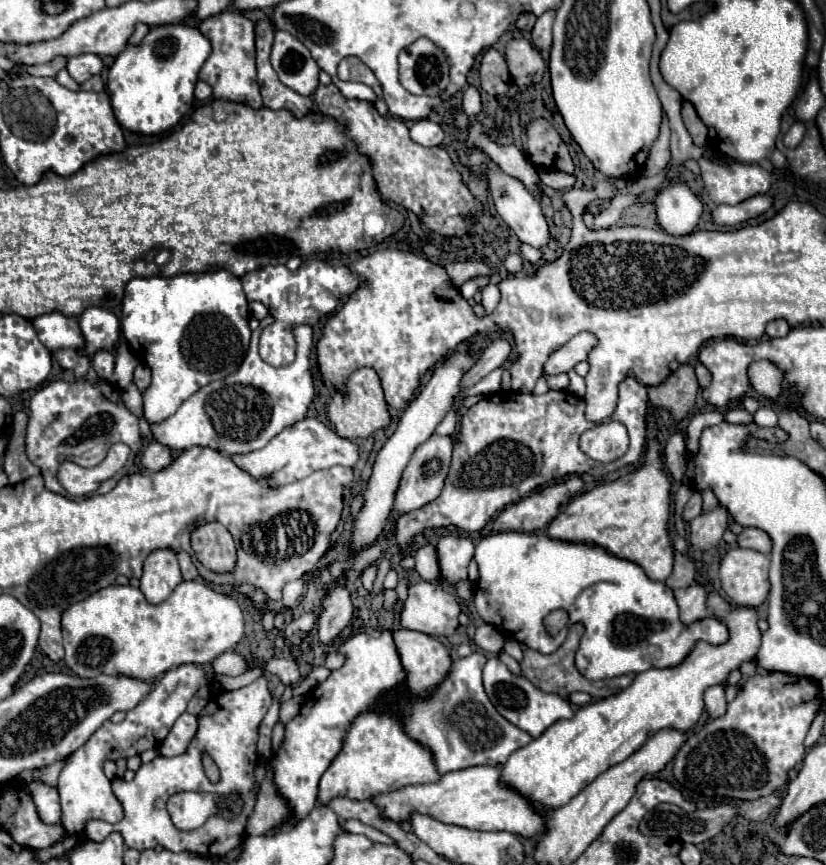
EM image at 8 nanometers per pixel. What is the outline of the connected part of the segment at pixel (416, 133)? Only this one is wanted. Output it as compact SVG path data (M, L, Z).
M419 119L417 123L413 123L409 133L411 133L411 139L423 147L435 147L435 145L441 145L443 141L443 129L429 119Z

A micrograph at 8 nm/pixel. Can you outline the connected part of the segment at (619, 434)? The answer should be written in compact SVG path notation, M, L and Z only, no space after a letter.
M611 421L595 425L593 429L587 429L579 439L580 449L589 457L595 457L597 461L611 463L617 457L625 455L629 447L629 435L623 423Z

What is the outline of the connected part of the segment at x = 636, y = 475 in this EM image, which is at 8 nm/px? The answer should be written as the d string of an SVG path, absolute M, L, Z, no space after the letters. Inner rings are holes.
M657 439L647 441L645 463L619 477L617 481L603 483L591 491L579 493L549 525L547 535L561 541L593 543L605 547L609 553L629 559L645 569L653 581L665 581L673 571L673 545L671 545L671 479L663 469L661 445Z

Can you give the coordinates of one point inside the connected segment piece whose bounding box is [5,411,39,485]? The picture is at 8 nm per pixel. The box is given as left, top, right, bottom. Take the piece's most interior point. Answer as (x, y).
(17, 465)

